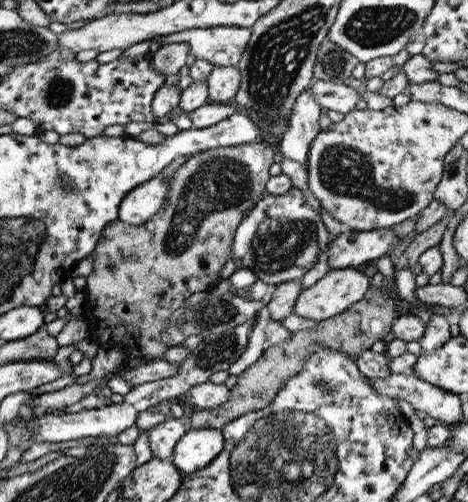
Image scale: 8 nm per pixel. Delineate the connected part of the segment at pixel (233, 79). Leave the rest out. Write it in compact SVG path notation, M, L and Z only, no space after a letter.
M213 67L205 82L211 104L229 103L238 90L240 73L237 67Z

